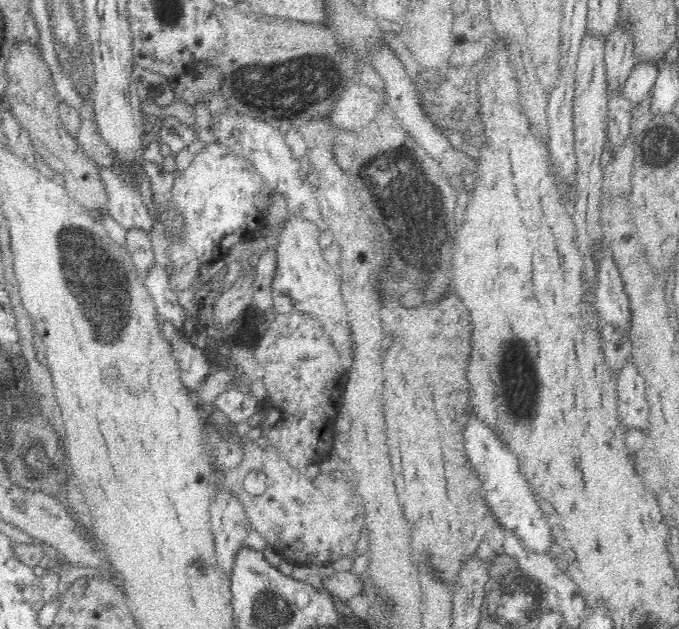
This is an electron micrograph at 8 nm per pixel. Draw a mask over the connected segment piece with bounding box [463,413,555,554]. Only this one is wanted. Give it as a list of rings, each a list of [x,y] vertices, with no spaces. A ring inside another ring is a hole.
[[[475,416],[465,422],[463,428],[463,441],[465,453],[471,465],[477,471],[482,481],[483,493],[487,504],[495,513],[497,523],[506,529],[512,529],[516,536],[523,541],[524,547],[536,553],[552,554],[554,538],[551,526],[546,522],[546,516],[541,508],[537,508],[535,496],[530,490],[530,483],[520,472],[518,457],[508,449],[496,431],[484,423],[480,417]]]

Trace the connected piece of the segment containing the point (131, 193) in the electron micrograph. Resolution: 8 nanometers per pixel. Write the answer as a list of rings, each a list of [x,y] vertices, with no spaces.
[[[98,166],[108,197],[109,215],[128,228],[151,230],[152,218],[148,214],[142,195],[134,183],[124,181],[116,170]]]

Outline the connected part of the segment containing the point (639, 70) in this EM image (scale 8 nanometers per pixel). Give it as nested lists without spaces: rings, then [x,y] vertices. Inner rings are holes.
[[[637,62],[626,79],[622,93],[630,100],[632,106],[644,100],[648,92],[653,90],[655,80],[659,75],[659,64],[653,62]]]

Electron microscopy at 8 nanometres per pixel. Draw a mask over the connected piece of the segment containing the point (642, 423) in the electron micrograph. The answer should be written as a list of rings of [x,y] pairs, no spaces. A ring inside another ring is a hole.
[[[632,361],[626,362],[626,366],[619,370],[616,376],[618,410],[622,416],[622,422],[630,428],[646,430],[650,426],[648,422],[648,402],[646,402],[645,377],[638,374]]]

